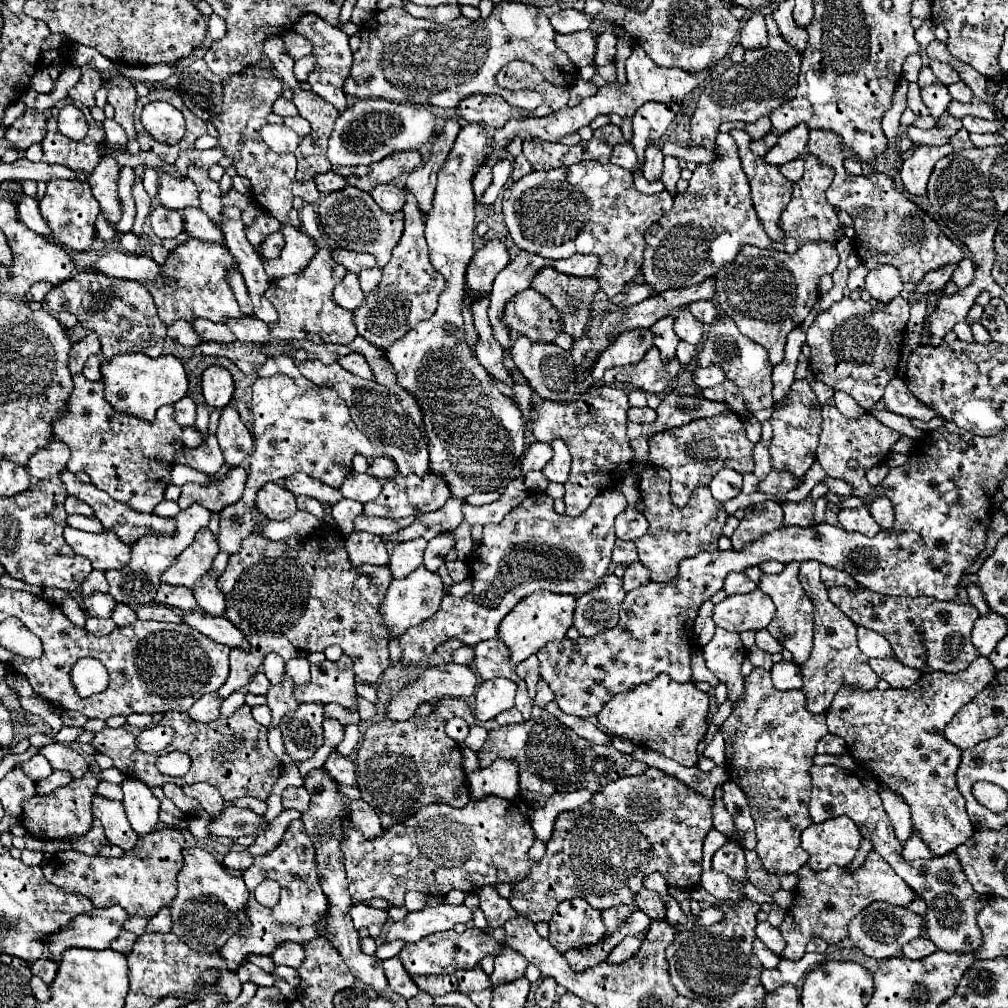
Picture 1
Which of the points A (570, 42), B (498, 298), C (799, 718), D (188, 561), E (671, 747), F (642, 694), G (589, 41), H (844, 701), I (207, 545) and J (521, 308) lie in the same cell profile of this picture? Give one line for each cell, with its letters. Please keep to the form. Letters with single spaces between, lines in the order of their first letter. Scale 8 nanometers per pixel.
A G
B
C
D I
E F
H
J

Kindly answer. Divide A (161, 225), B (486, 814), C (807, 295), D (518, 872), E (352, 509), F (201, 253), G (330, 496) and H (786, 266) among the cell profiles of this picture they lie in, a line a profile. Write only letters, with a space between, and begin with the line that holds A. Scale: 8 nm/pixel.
A
B D
C H
E
F
G

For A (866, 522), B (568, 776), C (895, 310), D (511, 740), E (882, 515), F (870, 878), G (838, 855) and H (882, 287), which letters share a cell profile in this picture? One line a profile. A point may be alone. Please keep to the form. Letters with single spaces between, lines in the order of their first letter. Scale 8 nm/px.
A
B D
C
E
F
G
H

